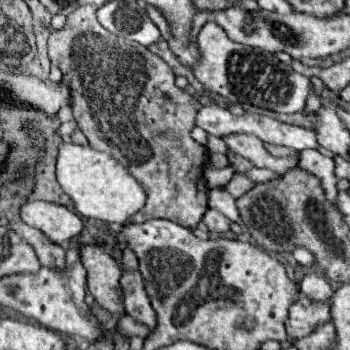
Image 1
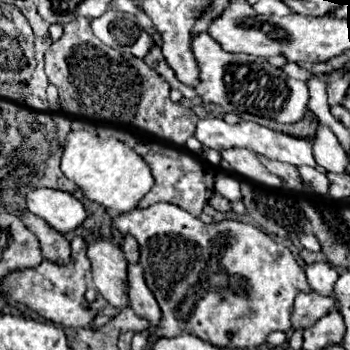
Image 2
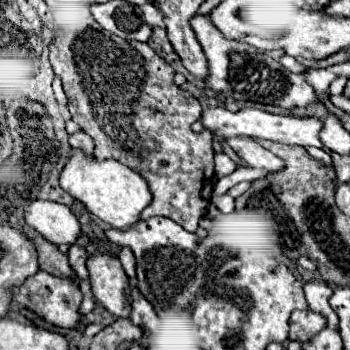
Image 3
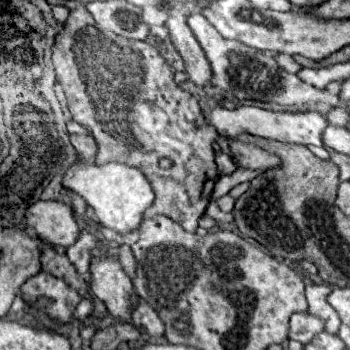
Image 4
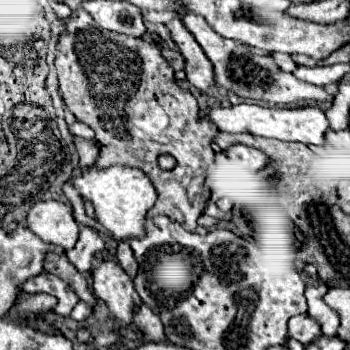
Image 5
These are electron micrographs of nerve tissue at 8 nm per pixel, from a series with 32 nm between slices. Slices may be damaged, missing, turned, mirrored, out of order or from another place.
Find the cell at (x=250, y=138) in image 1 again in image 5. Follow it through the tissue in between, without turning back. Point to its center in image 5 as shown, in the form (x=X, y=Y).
(x=245, y=159)

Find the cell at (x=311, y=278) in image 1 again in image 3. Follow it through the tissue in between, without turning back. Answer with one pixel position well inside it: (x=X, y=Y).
(x=317, y=294)

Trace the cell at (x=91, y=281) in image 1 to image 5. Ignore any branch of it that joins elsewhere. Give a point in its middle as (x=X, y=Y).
(x=111, y=283)

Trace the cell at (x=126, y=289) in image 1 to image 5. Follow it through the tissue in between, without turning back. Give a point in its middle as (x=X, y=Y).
(x=147, y=322)

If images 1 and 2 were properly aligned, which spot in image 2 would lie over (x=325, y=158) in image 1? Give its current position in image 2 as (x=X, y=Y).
(x=319, y=177)

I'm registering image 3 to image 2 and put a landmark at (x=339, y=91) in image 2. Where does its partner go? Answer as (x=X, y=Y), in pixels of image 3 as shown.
(x=341, y=84)

